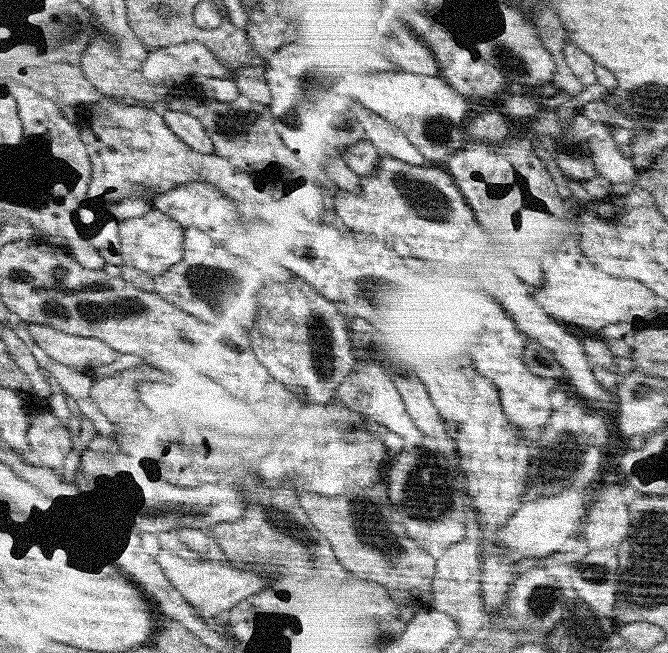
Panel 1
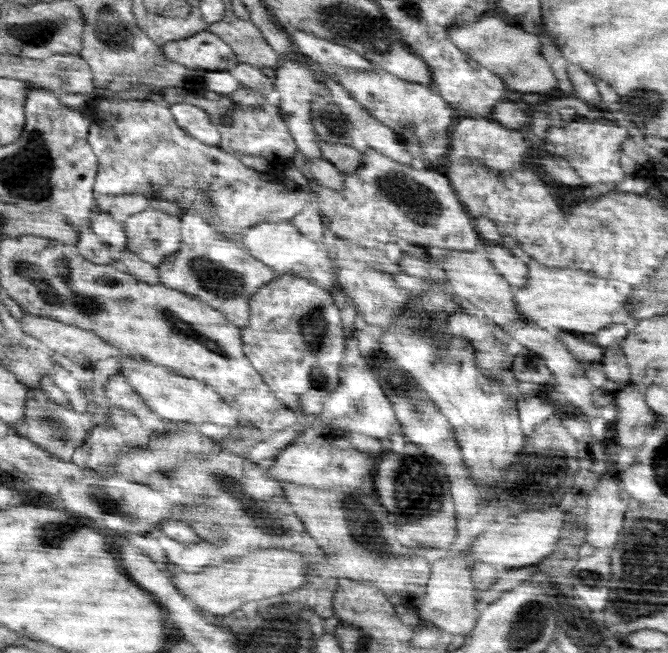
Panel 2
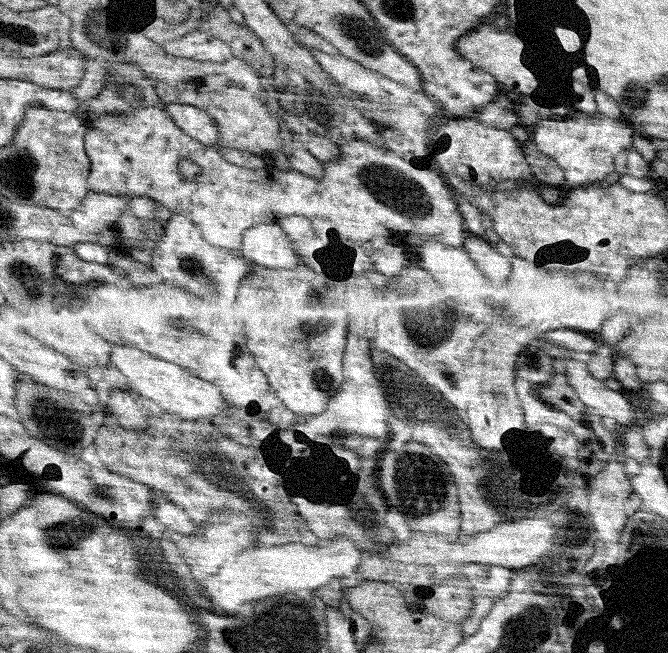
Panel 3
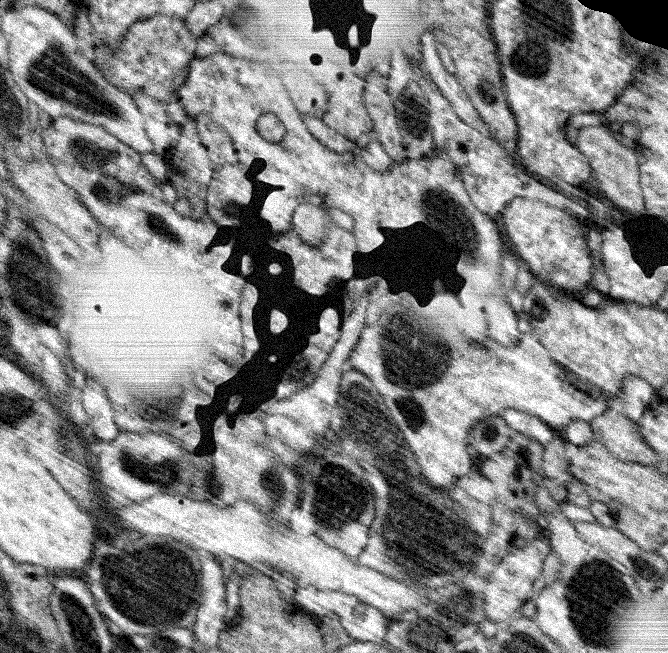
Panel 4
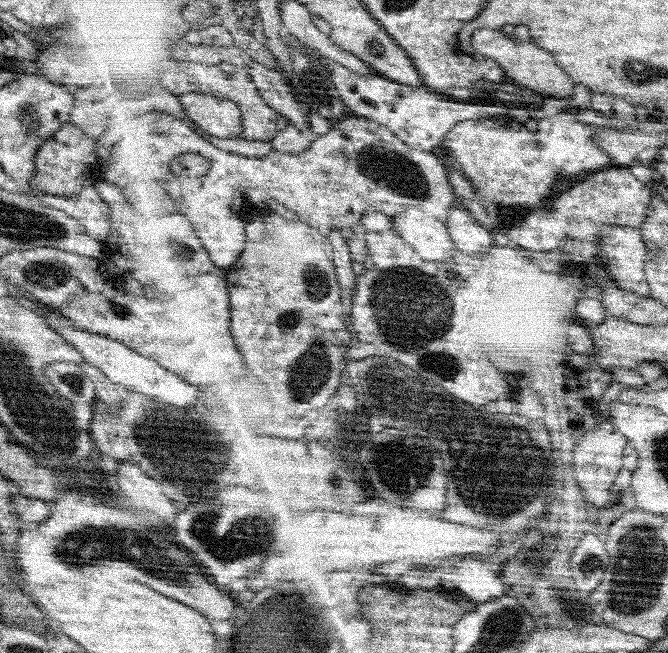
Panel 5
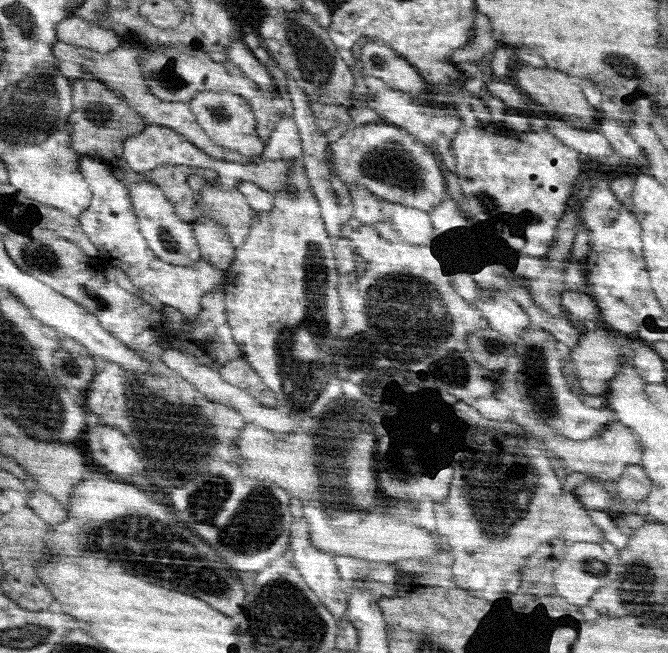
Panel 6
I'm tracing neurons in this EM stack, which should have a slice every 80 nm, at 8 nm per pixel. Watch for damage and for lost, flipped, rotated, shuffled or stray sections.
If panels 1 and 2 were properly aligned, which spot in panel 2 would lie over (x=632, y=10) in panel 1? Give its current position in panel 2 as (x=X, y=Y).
(x=628, y=17)

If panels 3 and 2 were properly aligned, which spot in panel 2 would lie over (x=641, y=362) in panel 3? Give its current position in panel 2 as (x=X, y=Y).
(x=634, y=362)

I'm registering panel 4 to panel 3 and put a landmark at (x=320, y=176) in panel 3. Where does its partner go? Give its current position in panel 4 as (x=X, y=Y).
(x=389, y=186)

